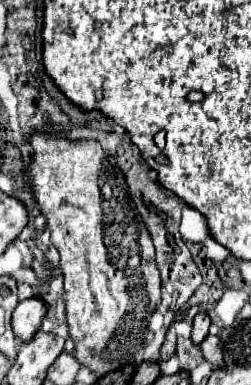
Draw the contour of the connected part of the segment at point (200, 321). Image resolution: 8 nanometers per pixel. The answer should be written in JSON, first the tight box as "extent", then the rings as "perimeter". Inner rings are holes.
{"extent":[191,311,211,345],"perimeter":[[[199,311],[199,313],[195,315],[195,319],[193,319],[193,333],[191,333],[191,339],[193,339],[193,343],[195,343],[195,345],[203,343],[203,339],[207,337],[209,325],[211,325],[209,315],[207,315],[207,313],[203,313],[203,311]]]}

